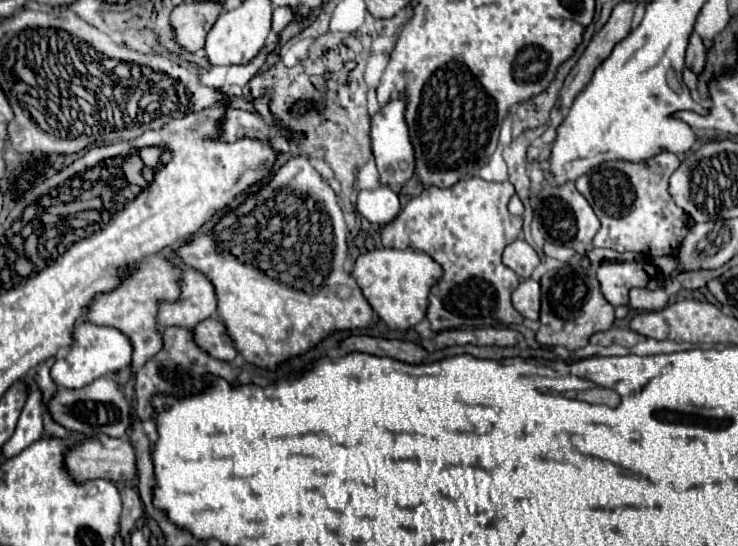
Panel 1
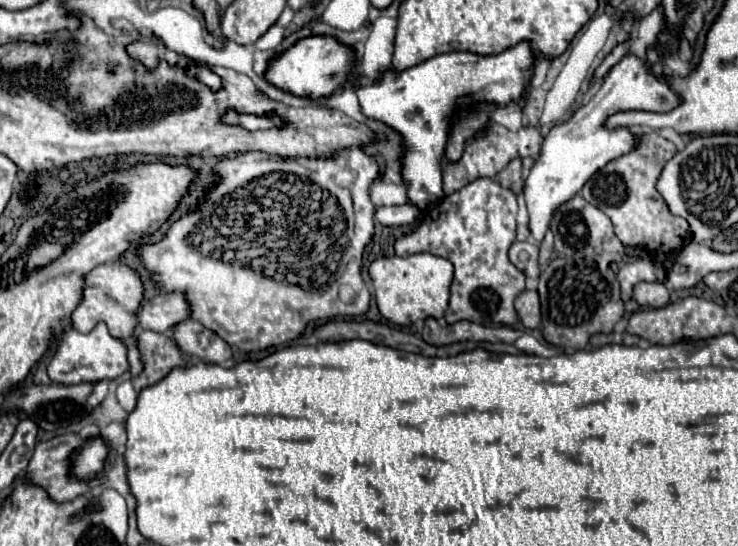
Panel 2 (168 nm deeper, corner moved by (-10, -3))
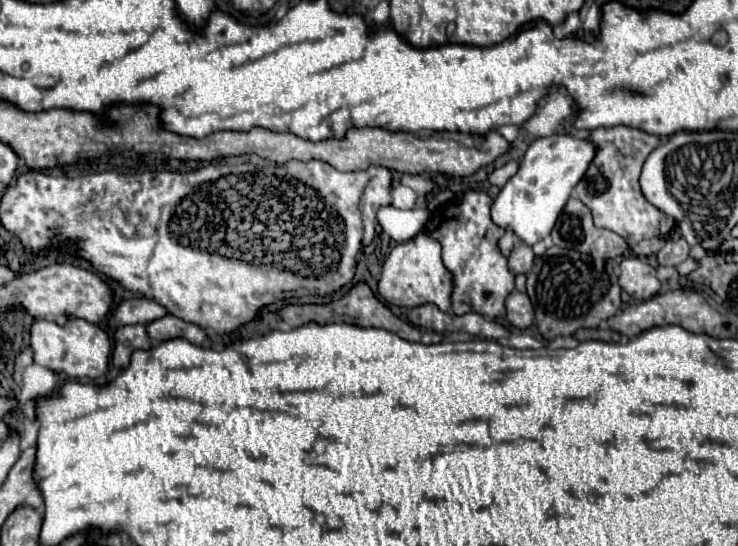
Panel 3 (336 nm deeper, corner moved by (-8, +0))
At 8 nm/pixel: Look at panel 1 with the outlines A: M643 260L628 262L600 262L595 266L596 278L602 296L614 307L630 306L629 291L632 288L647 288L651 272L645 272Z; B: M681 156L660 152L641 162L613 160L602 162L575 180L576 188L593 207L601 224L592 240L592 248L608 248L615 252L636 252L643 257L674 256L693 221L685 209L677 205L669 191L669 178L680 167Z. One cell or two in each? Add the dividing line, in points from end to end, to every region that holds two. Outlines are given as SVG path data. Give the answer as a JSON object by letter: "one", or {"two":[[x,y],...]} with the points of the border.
{"A":"one","B":"one"}

